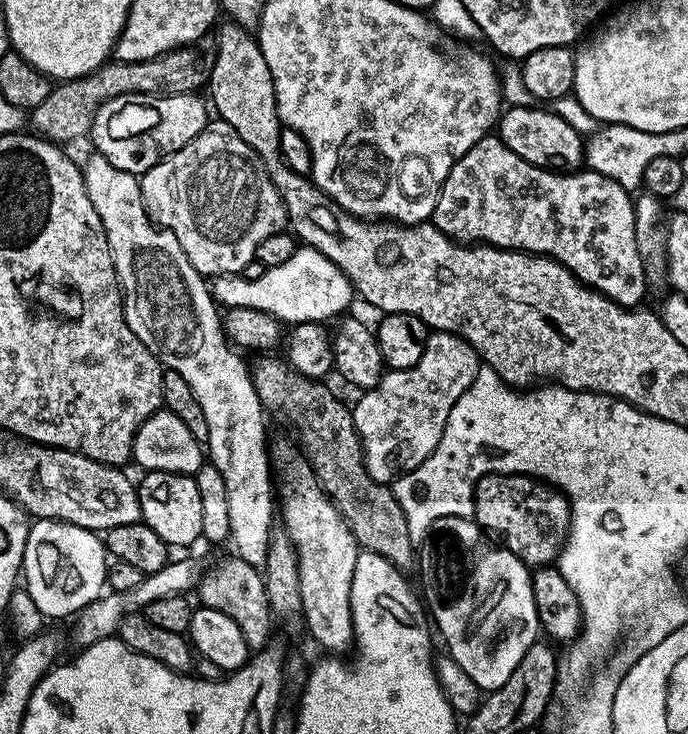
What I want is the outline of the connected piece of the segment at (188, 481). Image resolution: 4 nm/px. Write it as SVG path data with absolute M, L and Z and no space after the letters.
M149 472L138 480L140 518L162 542L173 549L184 548L202 537L202 498L198 495L195 475L182 472Z

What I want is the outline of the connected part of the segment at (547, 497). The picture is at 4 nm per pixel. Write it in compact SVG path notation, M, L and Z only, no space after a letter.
M493 474L483 476L477 482L474 502L476 523L489 537L509 548L529 569L543 568L559 561L572 521L572 508L563 491L553 490L534 476Z

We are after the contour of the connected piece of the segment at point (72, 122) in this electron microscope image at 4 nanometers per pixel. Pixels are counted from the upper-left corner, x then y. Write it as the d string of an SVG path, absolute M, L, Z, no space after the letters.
M209 34L203 40L187 44L185 48L175 48L158 58L142 62L126 62L113 59L100 68L94 69L77 80L57 83L46 94L45 100L37 108L31 109L30 128L42 140L57 146L68 146L71 140L80 140L89 135L98 110L110 98L122 94L146 94L147 96L187 96L207 89L210 74L214 74L216 38Z

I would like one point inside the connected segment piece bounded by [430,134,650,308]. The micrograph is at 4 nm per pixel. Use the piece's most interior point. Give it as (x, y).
(587, 222)

